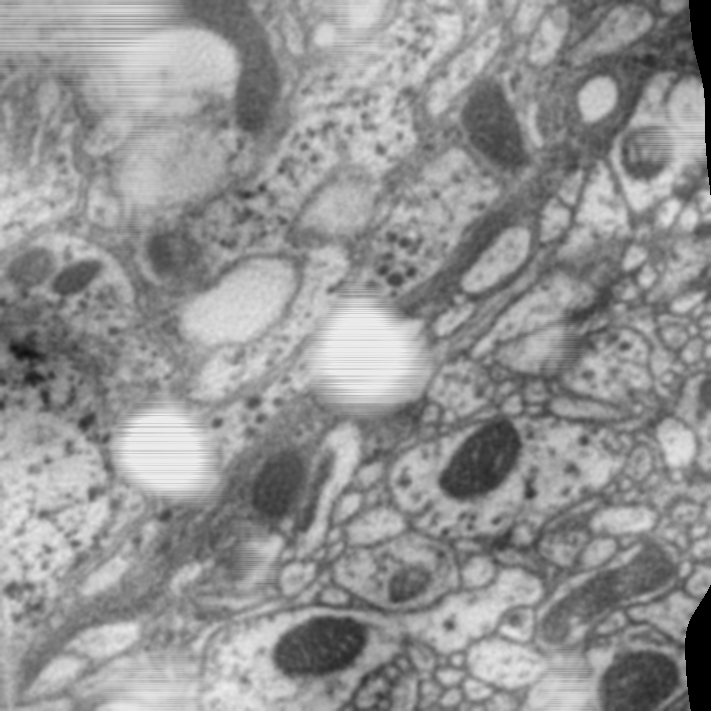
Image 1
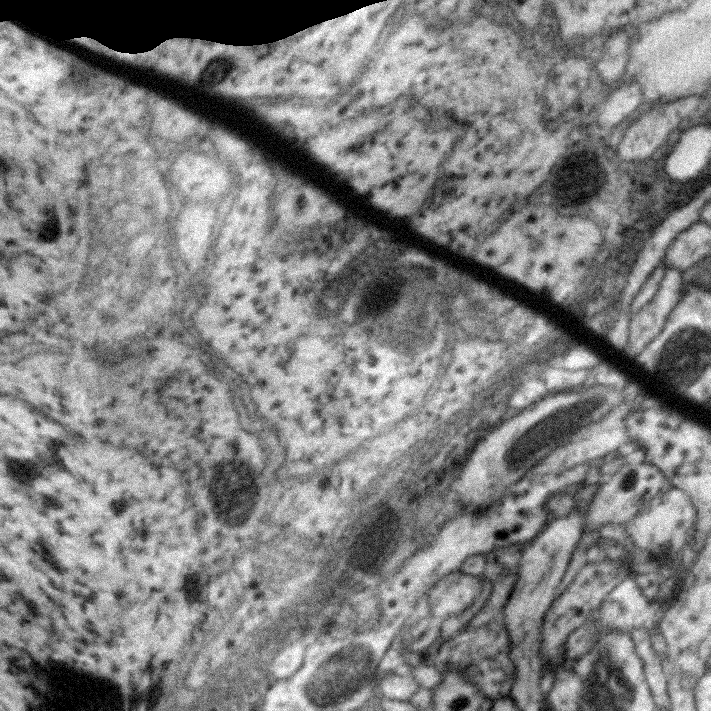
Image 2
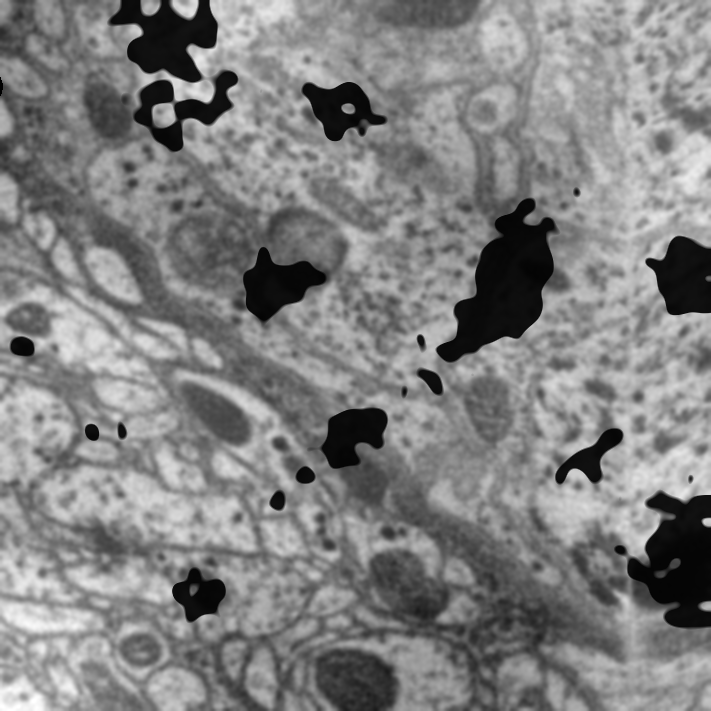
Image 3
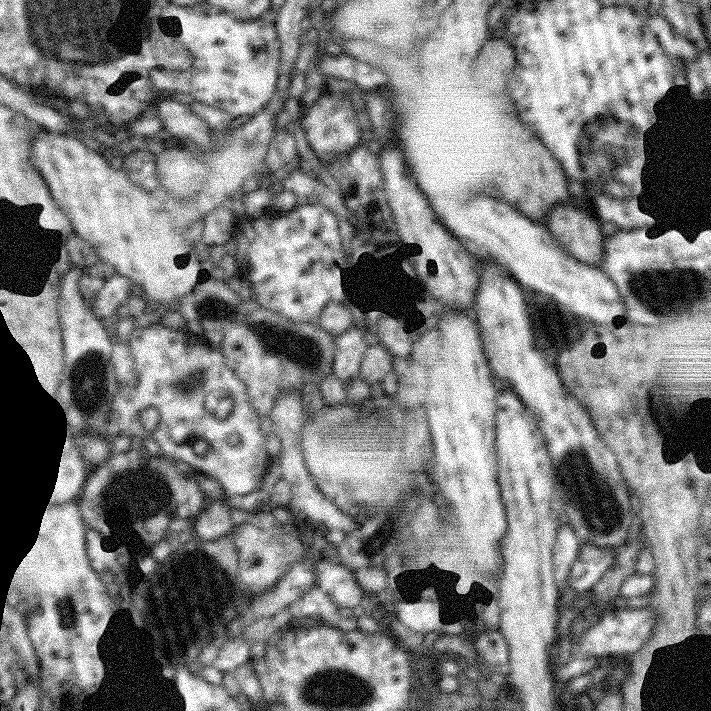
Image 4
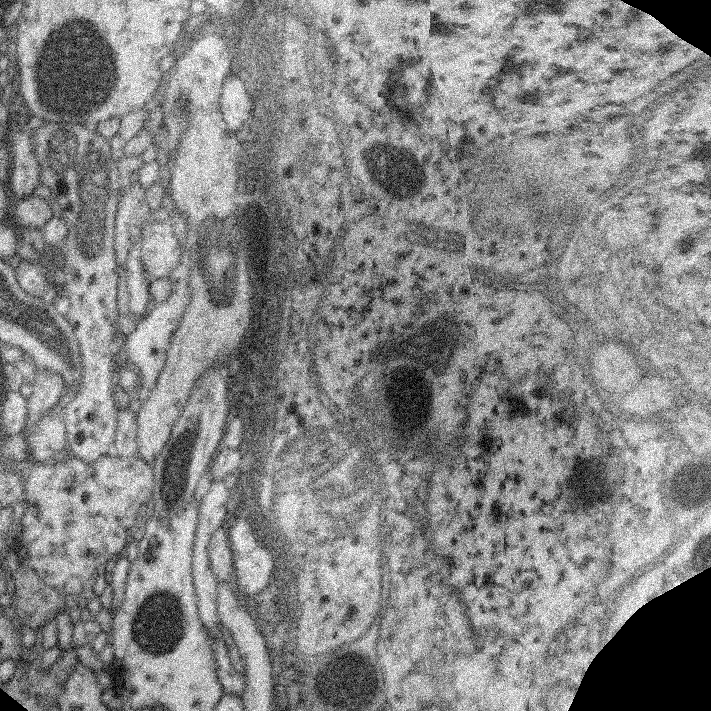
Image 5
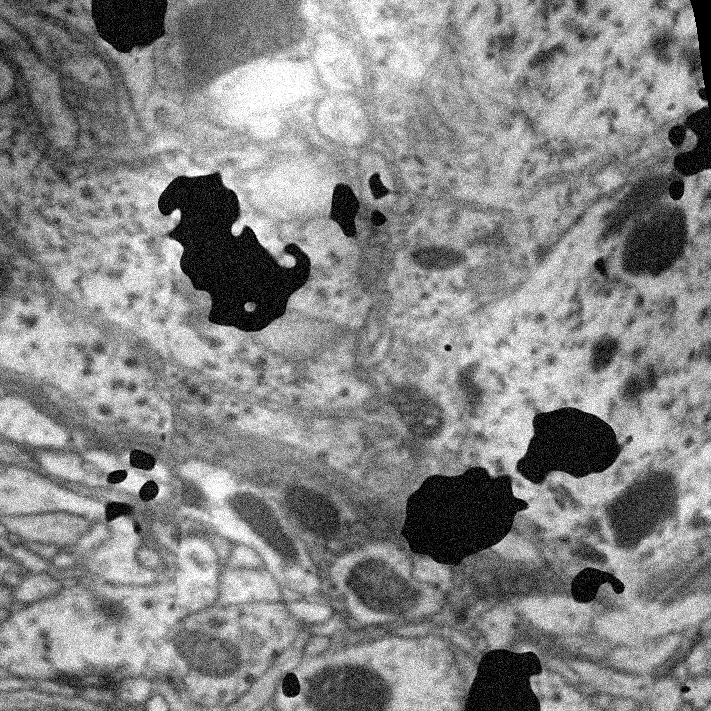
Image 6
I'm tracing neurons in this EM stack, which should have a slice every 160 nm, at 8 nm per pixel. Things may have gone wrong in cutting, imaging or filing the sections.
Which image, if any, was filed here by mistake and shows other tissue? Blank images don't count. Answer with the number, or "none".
4

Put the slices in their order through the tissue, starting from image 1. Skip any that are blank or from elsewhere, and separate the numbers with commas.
1, 6, 3, 2, 5

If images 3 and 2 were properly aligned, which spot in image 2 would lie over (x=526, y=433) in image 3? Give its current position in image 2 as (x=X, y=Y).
(x=211, y=536)

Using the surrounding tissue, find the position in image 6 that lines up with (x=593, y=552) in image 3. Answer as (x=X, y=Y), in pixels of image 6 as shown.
(x=561, y=507)

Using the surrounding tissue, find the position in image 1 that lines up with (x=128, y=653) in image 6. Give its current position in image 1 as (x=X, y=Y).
(x=481, y=501)

